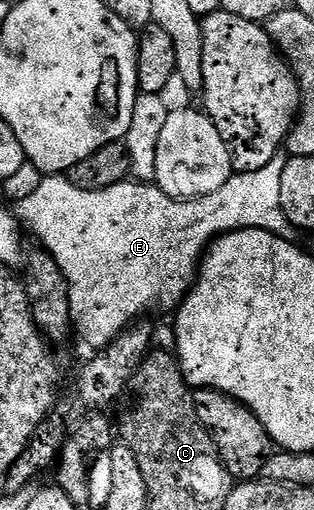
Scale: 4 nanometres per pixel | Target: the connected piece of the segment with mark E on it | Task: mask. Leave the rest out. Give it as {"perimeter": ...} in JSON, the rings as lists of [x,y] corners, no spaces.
{"perimeter":[[[177,73],[174,79],[166,82],[166,87],[162,87],[159,94],[156,93],[140,93],[136,96],[134,103],[133,118],[130,121],[130,127],[127,129],[127,135],[124,144],[128,149],[131,159],[131,176],[129,179],[118,183],[114,187],[106,187],[102,191],[82,191],[78,187],[74,187],[72,182],[64,175],[48,175],[43,178],[41,186],[34,195],[30,195],[25,201],[19,202],[20,217],[24,220],[24,225],[37,237],[39,244],[48,250],[48,254],[56,260],[58,267],[62,271],[62,275],[66,275],[68,280],[68,290],[70,291],[70,299],[72,300],[72,320],[74,322],[75,332],[84,336],[84,341],[88,345],[93,345],[93,350],[99,351],[108,346],[123,329],[127,329],[129,325],[139,322],[143,313],[148,313],[151,309],[168,309],[175,311],[180,308],[180,302],[188,295],[188,290],[192,288],[200,267],[201,260],[208,248],[217,237],[223,237],[225,233],[233,233],[236,229],[261,229],[262,231],[270,231],[277,233],[280,237],[284,237],[287,241],[296,241],[298,230],[290,223],[290,219],[286,219],[286,211],[282,211],[282,171],[286,171],[286,163],[289,156],[287,152],[282,151],[278,155],[274,155],[274,159],[270,159],[270,163],[266,163],[266,167],[261,167],[258,171],[250,171],[249,173],[236,173],[225,185],[218,187],[218,191],[210,191],[210,195],[202,195],[201,197],[189,197],[181,199],[179,197],[171,197],[166,195],[160,189],[159,185],[152,183],[156,180],[157,169],[157,147],[159,136],[162,135],[163,124],[169,118],[170,113],[174,111],[182,111],[189,108],[193,104],[194,94],[188,90],[186,83],[182,80],[182,75]]]}

